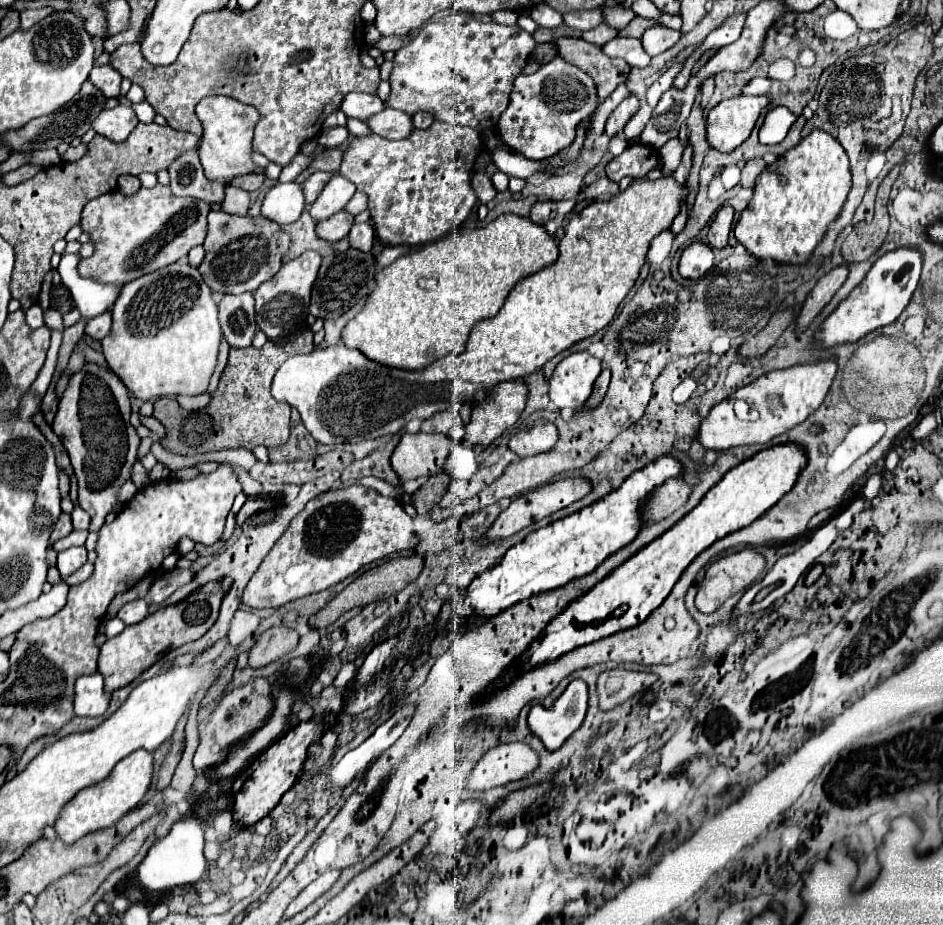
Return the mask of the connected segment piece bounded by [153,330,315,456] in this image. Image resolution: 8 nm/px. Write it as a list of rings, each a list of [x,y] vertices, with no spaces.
[[[305,330],[295,340],[277,344],[267,340],[263,348],[249,346],[247,350],[231,350],[227,368],[221,376],[219,388],[213,392],[209,404],[201,410],[187,412],[183,410],[175,398],[159,398],[155,400],[153,416],[167,428],[167,436],[161,440],[163,448],[181,454],[193,456],[201,452],[227,450],[227,448],[247,448],[255,446],[281,446],[289,438],[289,414],[291,408],[287,404],[277,402],[271,396],[271,382],[277,368],[295,354],[311,354],[313,352],[313,332]]]

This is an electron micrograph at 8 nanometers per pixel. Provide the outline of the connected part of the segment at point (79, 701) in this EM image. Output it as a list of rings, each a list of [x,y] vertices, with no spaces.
[[[81,676],[75,684],[75,714],[85,718],[103,716],[109,708],[109,694],[103,690],[103,676]]]

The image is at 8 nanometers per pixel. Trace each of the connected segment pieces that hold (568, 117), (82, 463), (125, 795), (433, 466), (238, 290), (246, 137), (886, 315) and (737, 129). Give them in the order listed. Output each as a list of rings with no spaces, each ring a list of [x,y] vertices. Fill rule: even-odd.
[[[553,58],[535,74],[515,78],[509,106],[497,122],[497,132],[513,152],[529,160],[545,160],[573,142],[577,124],[593,110],[593,100],[593,82],[583,82],[583,72],[563,62],[563,58]]]
[[[87,362],[81,372],[71,376],[63,398],[59,400],[53,432],[61,438],[71,458],[79,482],[79,506],[91,516],[89,530],[99,530],[105,516],[121,504],[119,488],[131,478],[131,468],[137,462],[141,438],[131,426],[129,414],[131,406],[125,384],[113,372],[103,370],[93,362]]]
[[[135,750],[135,754],[129,754],[115,766],[115,770],[99,782],[99,786],[91,786],[87,790],[81,790],[65,808],[63,814],[59,816],[59,822],[55,822],[55,832],[65,844],[75,844],[83,836],[95,830],[109,828],[117,824],[125,814],[129,814],[133,808],[139,806],[139,802],[145,798],[149,792],[153,778],[153,754],[147,750]]]
[[[403,434],[393,456],[391,466],[397,470],[401,482],[419,478],[419,476],[433,476],[443,470],[443,464],[453,450],[455,442],[443,434]]]
[[[219,210],[209,214],[209,230],[203,246],[205,258],[199,270],[207,286],[221,294],[243,294],[255,292],[281,270],[283,256],[291,246],[291,238],[277,222],[263,216],[237,216]]]
[[[207,96],[197,104],[197,116],[203,122],[203,138],[199,144],[201,164],[209,180],[231,182],[241,174],[251,174],[255,164],[251,162],[253,128],[259,120],[259,112],[253,106],[241,104],[229,96]]]
[[[897,248],[895,252],[887,252],[883,254],[869,270],[869,274],[865,276],[865,280],[839,304],[839,308],[823,322],[821,332],[815,336],[819,340],[821,346],[831,348],[835,344],[843,344],[843,342],[855,342],[859,338],[863,338],[865,334],[873,332],[875,328],[887,326],[891,322],[895,322],[899,318],[899,314],[905,310],[905,306],[911,302],[911,296],[917,288],[919,282],[919,274],[921,274],[921,266],[923,266],[923,254],[917,248]]]
[[[737,96],[719,102],[707,118],[707,140],[719,152],[731,152],[743,144],[761,112],[771,104],[771,96]]]

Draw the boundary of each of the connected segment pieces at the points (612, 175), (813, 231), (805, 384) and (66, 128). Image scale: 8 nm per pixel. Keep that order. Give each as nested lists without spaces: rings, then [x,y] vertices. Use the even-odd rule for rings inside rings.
[[[633,144],[621,156],[607,164],[607,178],[619,182],[621,178],[645,178],[653,168],[659,166],[659,152],[655,148]]]
[[[813,130],[757,178],[755,194],[735,226],[735,238],[757,260],[773,258],[777,264],[805,264],[829,224],[839,216],[849,188],[851,172],[843,146],[827,132]]]
[[[833,356],[813,364],[801,364],[763,374],[755,382],[739,388],[735,394],[713,406],[709,416],[699,426],[699,442],[711,450],[725,450],[743,444],[767,444],[771,438],[785,434],[795,424],[803,422],[821,406],[835,374],[837,360]],[[771,396],[779,396],[781,404],[773,408],[769,400]]]
[[[85,82],[81,92],[69,102],[65,104],[63,108],[59,108],[57,112],[49,114],[49,116],[43,116],[39,120],[31,120],[27,126],[19,128],[19,130],[11,130],[7,134],[1,136],[3,142],[7,142],[7,146],[11,146],[13,152],[19,152],[19,150],[45,150],[45,148],[57,148],[61,142],[71,142],[73,138],[77,136],[83,136],[93,120],[97,118],[97,114],[105,108],[105,102],[107,98],[103,96],[103,92],[93,84],[93,82]]]

